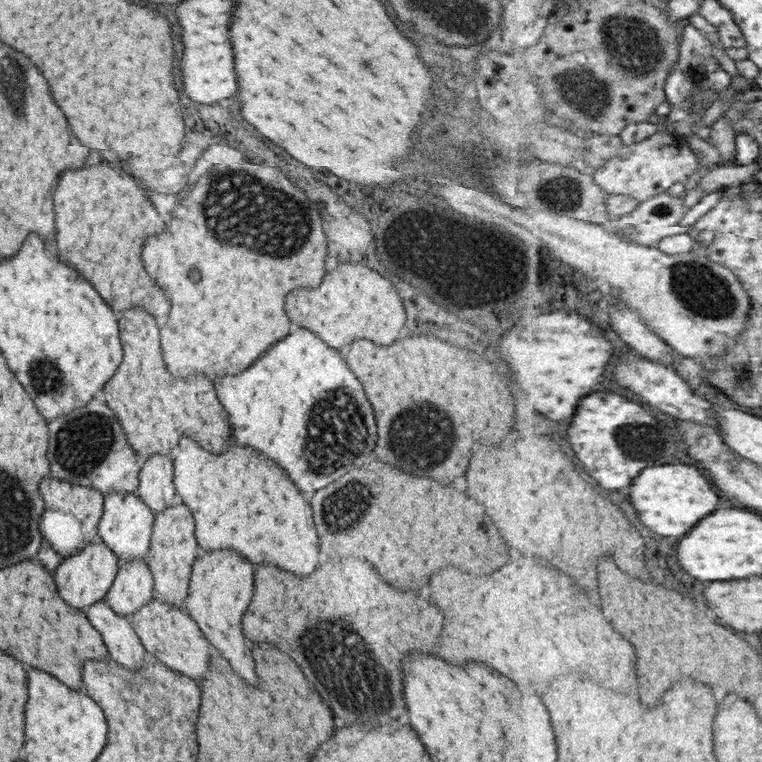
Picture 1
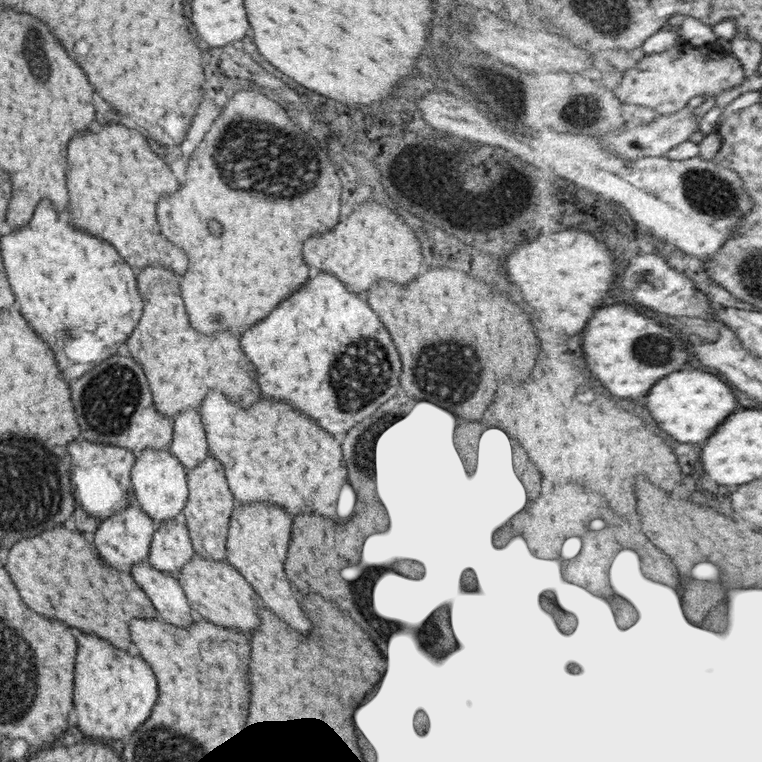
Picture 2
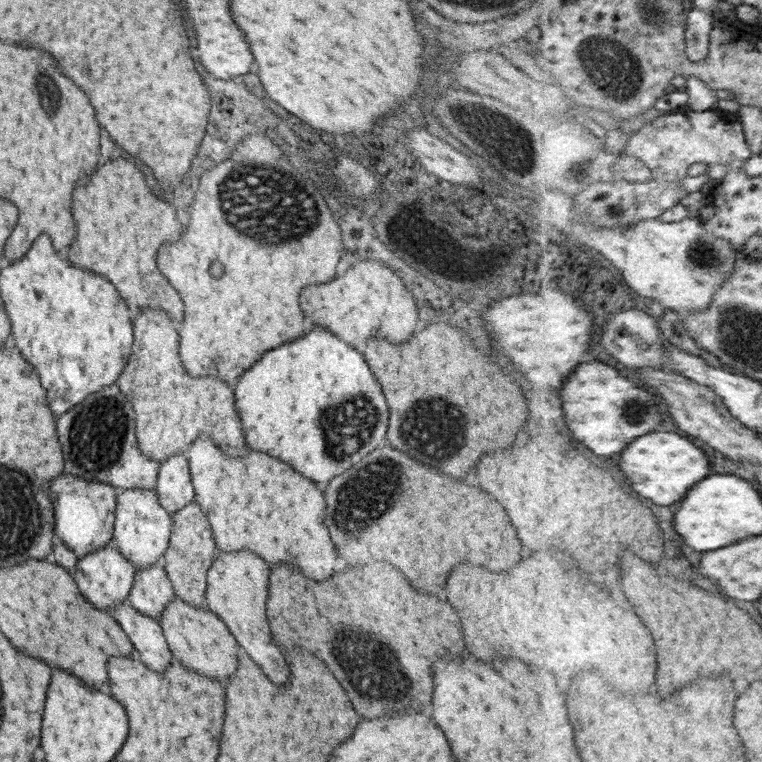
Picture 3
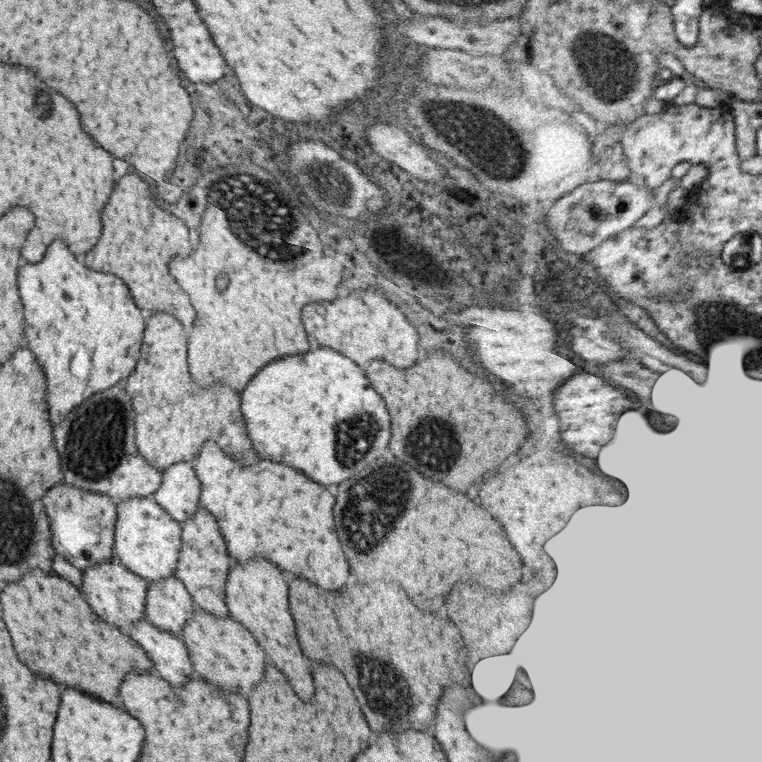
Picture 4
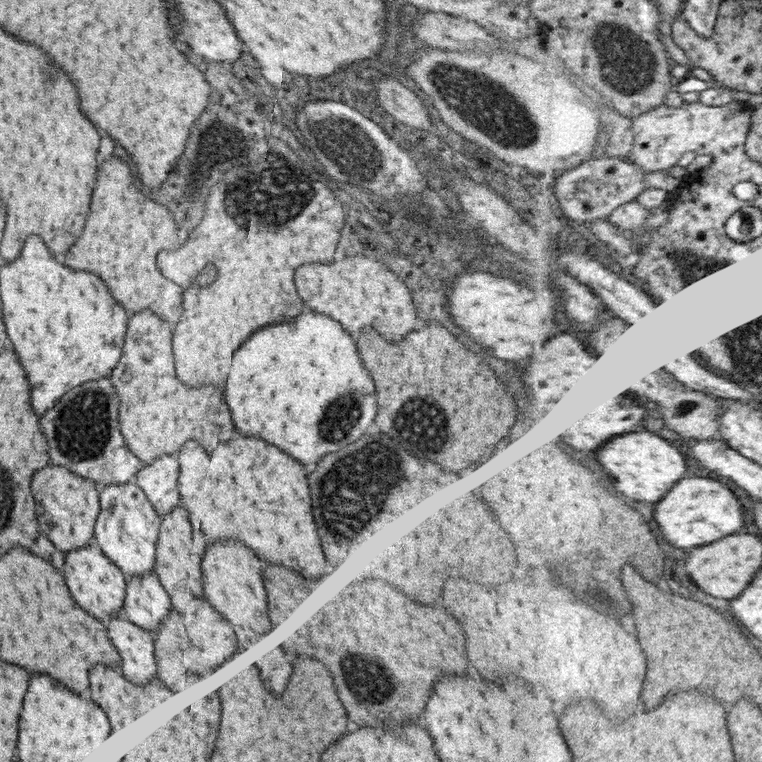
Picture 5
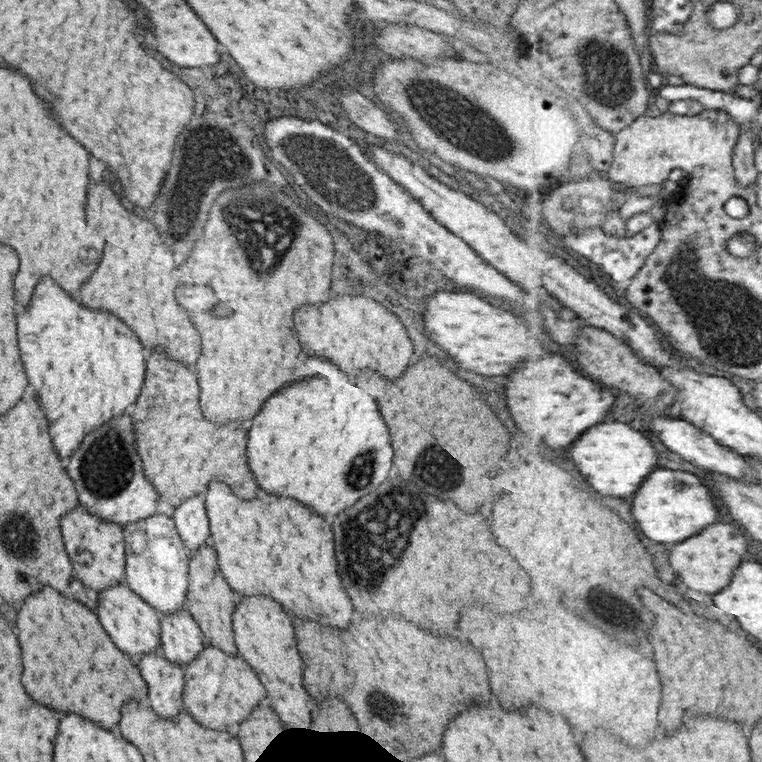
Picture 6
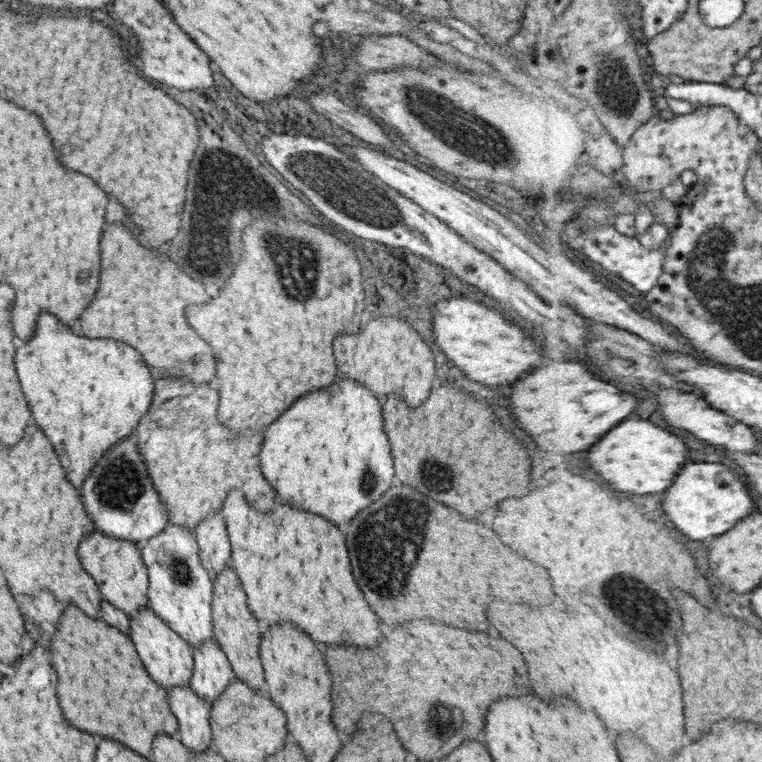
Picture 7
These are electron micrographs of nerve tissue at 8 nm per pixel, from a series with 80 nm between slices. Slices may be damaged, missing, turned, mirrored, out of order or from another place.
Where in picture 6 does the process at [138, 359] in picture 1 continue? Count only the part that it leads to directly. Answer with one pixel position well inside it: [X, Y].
[180, 453]

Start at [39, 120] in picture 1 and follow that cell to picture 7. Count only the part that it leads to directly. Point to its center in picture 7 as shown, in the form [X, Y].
[14, 218]

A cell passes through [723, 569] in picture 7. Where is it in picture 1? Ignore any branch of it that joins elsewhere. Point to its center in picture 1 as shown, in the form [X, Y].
[752, 603]

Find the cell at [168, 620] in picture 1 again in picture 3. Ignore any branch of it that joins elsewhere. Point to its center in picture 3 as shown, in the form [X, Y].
[197, 639]

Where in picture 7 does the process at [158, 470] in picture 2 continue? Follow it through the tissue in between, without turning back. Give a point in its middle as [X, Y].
[179, 591]

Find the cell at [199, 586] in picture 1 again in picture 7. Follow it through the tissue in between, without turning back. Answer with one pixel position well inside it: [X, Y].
[296, 679]

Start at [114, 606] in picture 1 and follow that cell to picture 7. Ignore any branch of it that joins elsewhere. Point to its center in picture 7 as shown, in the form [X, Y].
[211, 673]

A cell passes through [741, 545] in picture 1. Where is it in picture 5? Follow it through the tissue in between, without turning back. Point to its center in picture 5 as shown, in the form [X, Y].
[697, 511]

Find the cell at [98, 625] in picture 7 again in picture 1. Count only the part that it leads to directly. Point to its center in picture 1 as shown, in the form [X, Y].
[17, 609]

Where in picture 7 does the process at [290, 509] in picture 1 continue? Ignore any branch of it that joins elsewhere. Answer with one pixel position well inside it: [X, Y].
[290, 565]

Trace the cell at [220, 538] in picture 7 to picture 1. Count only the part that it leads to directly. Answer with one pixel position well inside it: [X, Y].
[154, 487]

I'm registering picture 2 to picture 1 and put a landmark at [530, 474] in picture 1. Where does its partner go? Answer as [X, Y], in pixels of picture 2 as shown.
[558, 391]

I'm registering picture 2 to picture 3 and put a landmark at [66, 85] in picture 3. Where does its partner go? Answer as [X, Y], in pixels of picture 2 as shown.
[58, 61]

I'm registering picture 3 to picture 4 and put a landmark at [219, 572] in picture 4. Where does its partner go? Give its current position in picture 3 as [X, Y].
[205, 576]

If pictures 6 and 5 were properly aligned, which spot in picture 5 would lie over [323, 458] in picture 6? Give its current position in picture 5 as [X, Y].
[300, 414]

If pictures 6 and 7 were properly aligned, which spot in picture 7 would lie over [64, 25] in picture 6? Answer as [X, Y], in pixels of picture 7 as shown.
[80, 56]

